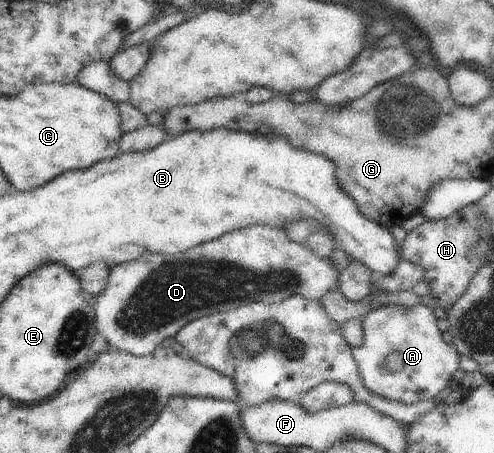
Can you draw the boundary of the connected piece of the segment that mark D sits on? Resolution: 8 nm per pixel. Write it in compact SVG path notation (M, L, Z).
M254 225L243 229L242 231L232 231L221 236L218 240L201 244L192 248L192 250L186 250L186 252L176 253L173 255L166 255L162 253L148 254L144 253L140 258L131 260L117 267L111 268L108 275L108 284L106 288L99 294L96 295L92 304L96 310L96 317L98 319L96 323L97 334L100 335L104 340L107 340L107 344L111 350L126 351L136 356L147 355L152 352L158 345L168 338L175 338L177 332L186 326L186 324L216 313L226 313L228 311L236 310L244 305L250 303L266 303L267 305L273 305L281 303L286 300L287 297L292 295L302 295L304 298L319 300L320 297L327 295L330 291L335 291L339 285L339 274L341 270L334 270L329 262L329 257L322 259L315 251L312 251L308 246L306 240L301 244L297 244L287 239L286 230L273 229L272 227L261 227Z

